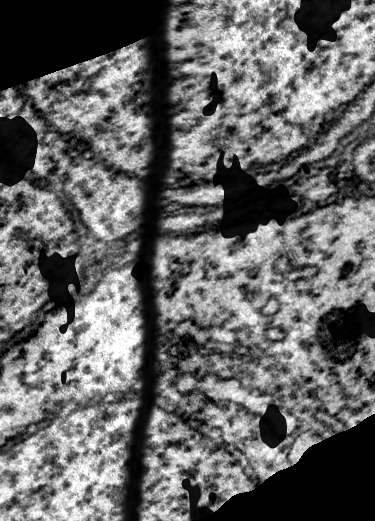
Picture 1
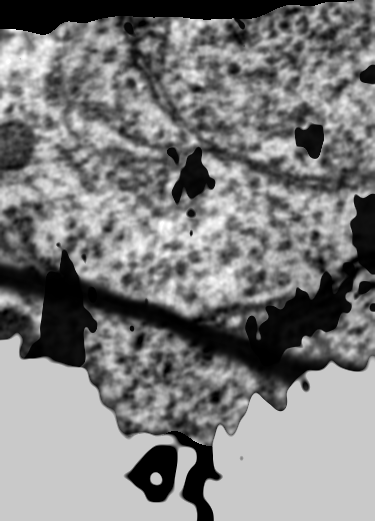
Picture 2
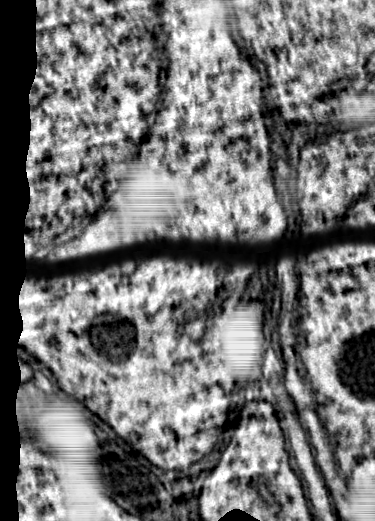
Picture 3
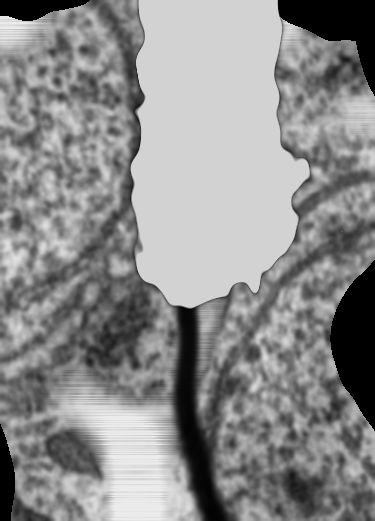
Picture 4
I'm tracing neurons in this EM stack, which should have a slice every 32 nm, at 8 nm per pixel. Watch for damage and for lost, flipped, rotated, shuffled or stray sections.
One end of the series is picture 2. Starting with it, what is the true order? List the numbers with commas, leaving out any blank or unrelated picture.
2, 3, 4, 1

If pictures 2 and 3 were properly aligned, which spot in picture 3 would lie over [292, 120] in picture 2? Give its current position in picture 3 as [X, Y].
[104, 97]

